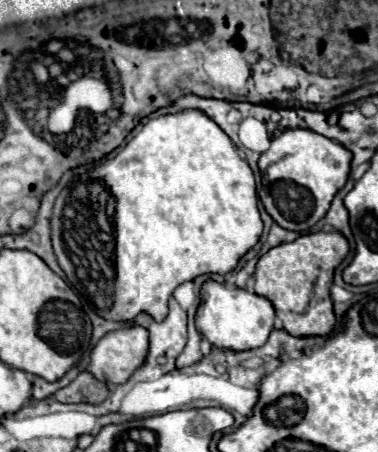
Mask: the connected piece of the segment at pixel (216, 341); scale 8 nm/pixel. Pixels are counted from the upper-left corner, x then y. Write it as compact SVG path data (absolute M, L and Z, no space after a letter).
M206 280L200 288L196 328L216 348L236 348L236 350L258 348L268 340L274 328L274 308L268 298L248 292L246 288L226 286L216 280Z

